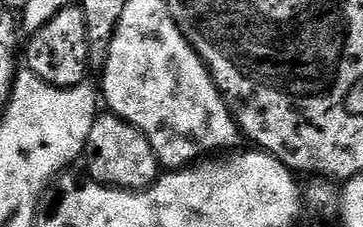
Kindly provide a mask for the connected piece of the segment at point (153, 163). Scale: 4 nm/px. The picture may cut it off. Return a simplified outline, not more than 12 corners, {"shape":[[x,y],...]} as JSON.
{"shape":[[103,112],[85,151],[91,181],[144,190],[161,173],[149,140]]}

